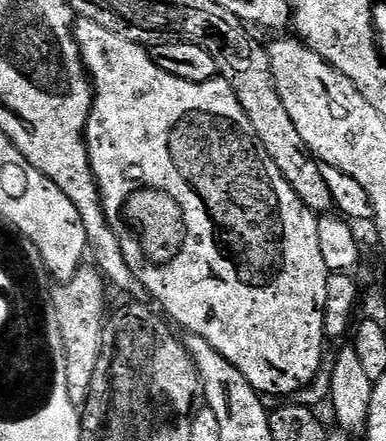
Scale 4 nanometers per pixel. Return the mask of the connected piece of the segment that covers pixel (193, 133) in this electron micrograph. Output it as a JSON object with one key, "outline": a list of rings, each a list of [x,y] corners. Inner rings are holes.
{"outline":[[[80,18],[74,29],[94,91],[86,131],[90,164],[96,183],[100,186],[100,199],[104,202],[108,223],[119,236],[126,262],[130,264],[136,279],[144,285],[149,295],[152,293],[160,301],[159,309],[177,327],[185,326],[188,334],[202,336],[214,349],[222,352],[222,356],[226,356],[226,360],[230,360],[230,364],[234,364],[234,368],[238,368],[238,372],[242,372],[242,376],[246,376],[246,380],[250,380],[250,384],[261,394],[288,396],[298,393],[319,376],[320,365],[324,362],[324,309],[330,271],[326,260],[322,260],[322,248],[318,245],[317,215],[306,208],[306,204],[298,200],[294,188],[286,184],[286,176],[278,172],[278,164],[274,164],[266,148],[262,148],[262,140],[258,140],[250,120],[246,120],[246,112],[242,112],[238,96],[223,78],[217,76],[206,83],[192,83],[178,76],[170,76],[170,72],[162,72],[162,68],[158,68],[151,53],[140,43],[126,40],[110,32],[110,28],[94,24],[94,20],[89,18]]]}

